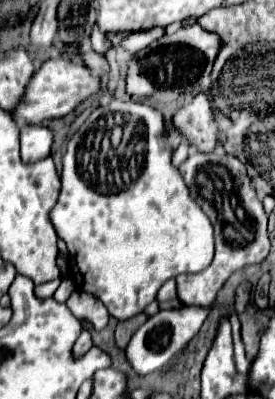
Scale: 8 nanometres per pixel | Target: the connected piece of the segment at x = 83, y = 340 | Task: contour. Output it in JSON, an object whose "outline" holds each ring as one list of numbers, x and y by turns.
{"outline":[[83,330,83,332,81,332,81,336,77,338,77,342,73,344,73,356,75,356,75,358,79,358,79,356,83,356,89,348,91,348,91,334]]}

